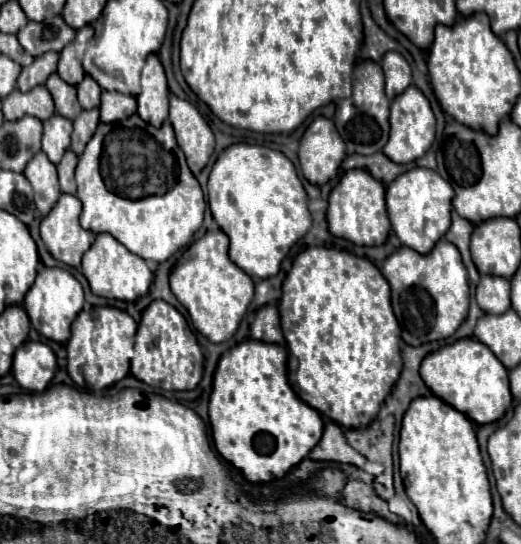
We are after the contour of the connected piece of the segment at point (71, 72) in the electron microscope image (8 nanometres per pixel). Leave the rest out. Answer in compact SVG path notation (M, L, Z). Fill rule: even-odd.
M90 25L82 27L76 31L74 43L70 47L64 47L60 51L60 63L58 63L58 75L68 83L68 85L78 85L84 79L82 71L82 51L86 49L86 43L92 39L94 31Z

